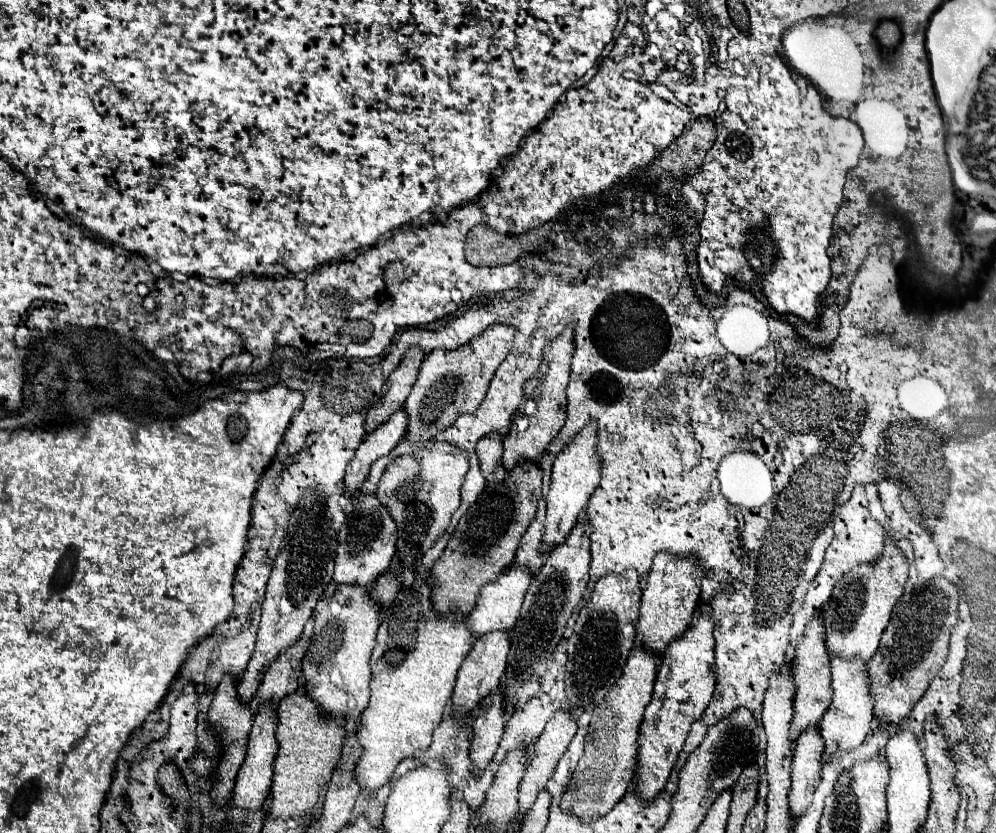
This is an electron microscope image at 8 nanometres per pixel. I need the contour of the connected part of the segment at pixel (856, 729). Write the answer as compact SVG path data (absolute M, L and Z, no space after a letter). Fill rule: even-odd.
M832 658L830 664L832 664L834 696L832 696L830 708L824 712L820 722L820 736L824 742L824 754L822 754L824 764L832 762L836 754L852 752L858 744L862 744L866 734L870 732L870 720L872 720L872 702L868 698L868 684L866 684L868 666L858 660L846 662L838 658Z

